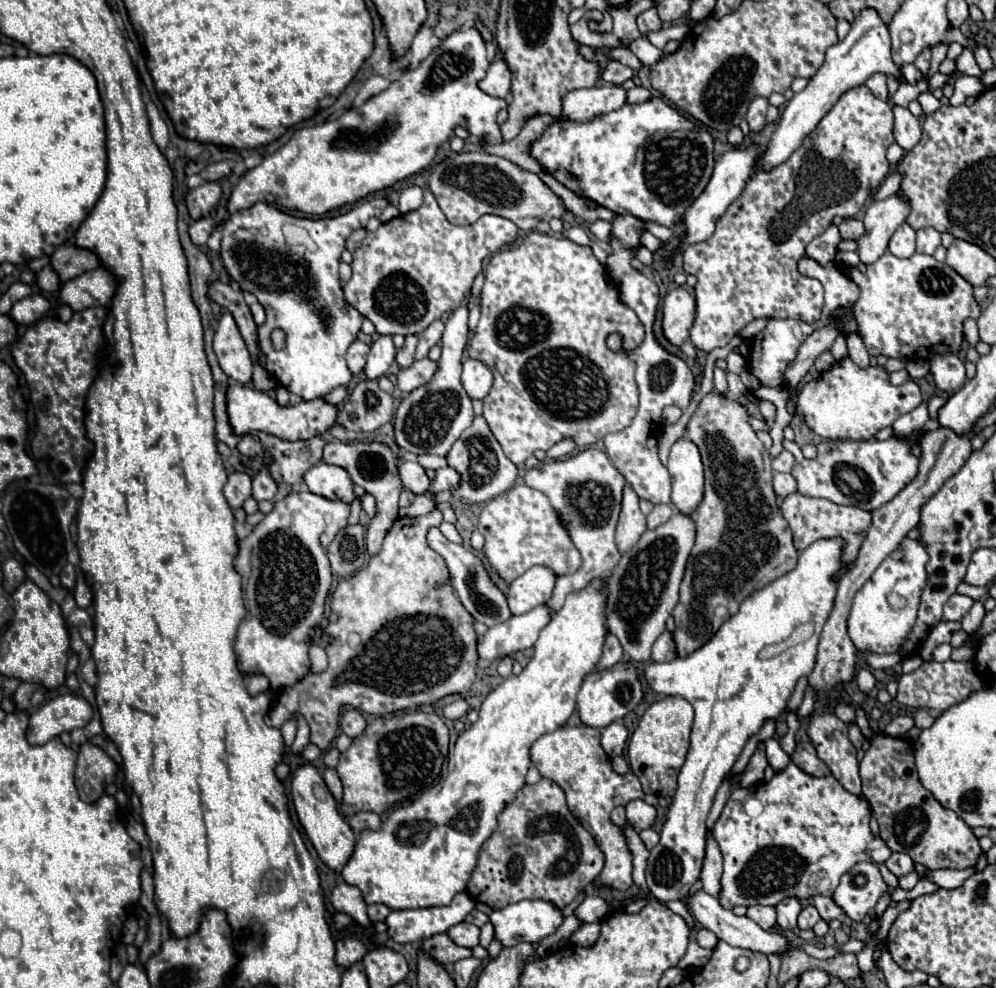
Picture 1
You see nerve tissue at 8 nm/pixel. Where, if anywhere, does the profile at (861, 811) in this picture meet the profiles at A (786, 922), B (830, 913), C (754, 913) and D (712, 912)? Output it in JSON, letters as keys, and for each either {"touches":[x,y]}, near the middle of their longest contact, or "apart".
{"A":{"touches":[786,898]},"B":{"touches":[822,895]},"C":{"touches":[761,905]},"D":{"touches":[722,905]}}

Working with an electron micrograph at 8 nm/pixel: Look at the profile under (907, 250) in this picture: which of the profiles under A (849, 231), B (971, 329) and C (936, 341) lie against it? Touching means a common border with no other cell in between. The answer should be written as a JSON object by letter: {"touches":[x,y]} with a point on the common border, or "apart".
{"A":"apart","B":"apart","C":{"touches":[900,257]}}

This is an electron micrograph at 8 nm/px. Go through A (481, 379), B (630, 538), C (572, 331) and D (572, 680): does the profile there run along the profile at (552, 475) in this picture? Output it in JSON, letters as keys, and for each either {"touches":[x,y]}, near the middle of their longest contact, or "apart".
{"A":"apart","B":{"touches":[618,521]},"C":{"touches":[587,446]},"D":{"touches":[582,589]}}

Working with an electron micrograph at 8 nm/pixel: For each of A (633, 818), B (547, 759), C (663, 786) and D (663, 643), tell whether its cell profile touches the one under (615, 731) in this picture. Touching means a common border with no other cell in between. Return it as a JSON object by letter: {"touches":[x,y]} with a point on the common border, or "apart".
{"A":"apart","B":{"touches":[603,747]},"C":{"touches":[626,742]},"D":"apart"}

